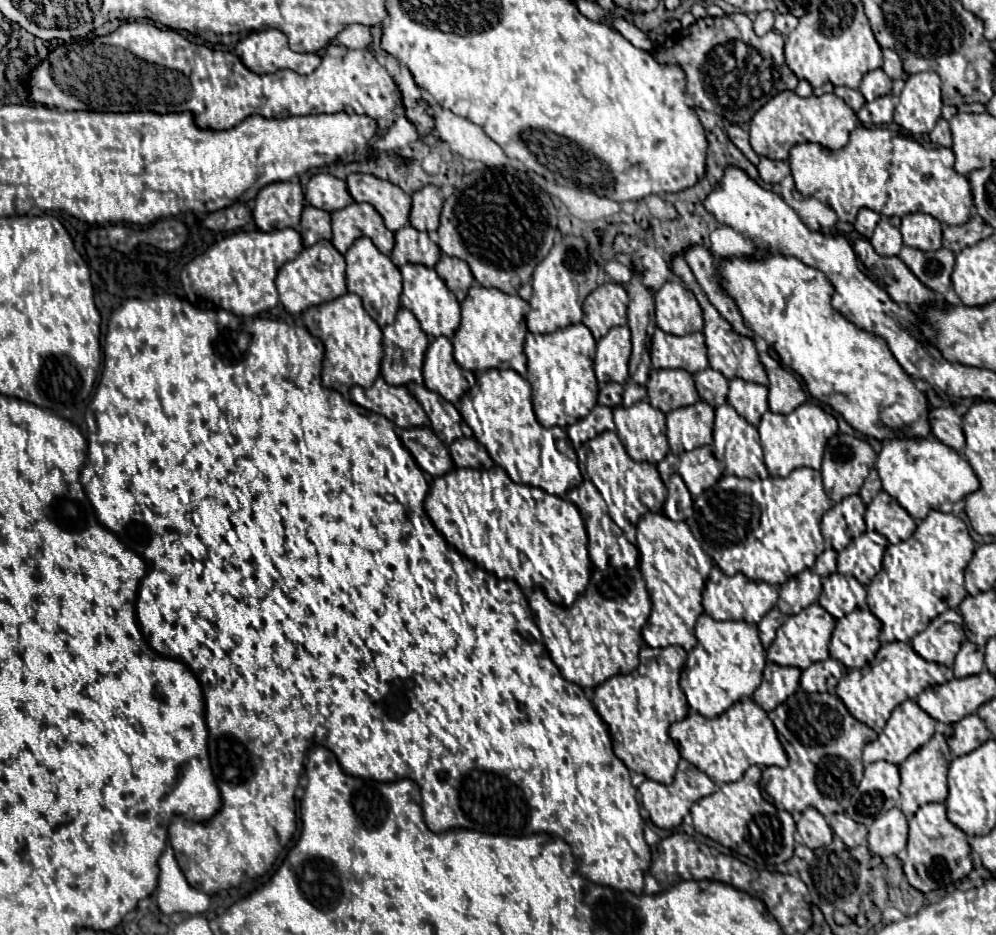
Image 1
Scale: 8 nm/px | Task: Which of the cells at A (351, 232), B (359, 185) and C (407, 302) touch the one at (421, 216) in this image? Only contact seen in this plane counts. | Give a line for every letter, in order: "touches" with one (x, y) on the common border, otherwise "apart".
A: apart
B: touches (410, 209)
C: apart

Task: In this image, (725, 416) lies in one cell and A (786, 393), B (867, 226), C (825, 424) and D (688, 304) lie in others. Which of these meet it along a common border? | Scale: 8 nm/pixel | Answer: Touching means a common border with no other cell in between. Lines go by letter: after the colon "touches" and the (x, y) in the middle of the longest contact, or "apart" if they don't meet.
A: apart
B: apart
C: touches (762, 452)
D: apart

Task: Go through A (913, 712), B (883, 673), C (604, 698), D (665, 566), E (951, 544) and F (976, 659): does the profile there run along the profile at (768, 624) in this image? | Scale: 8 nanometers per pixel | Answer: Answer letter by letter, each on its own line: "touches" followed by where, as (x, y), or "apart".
A: apart
B: apart
C: apart
D: apart
E: apart
F: apart

